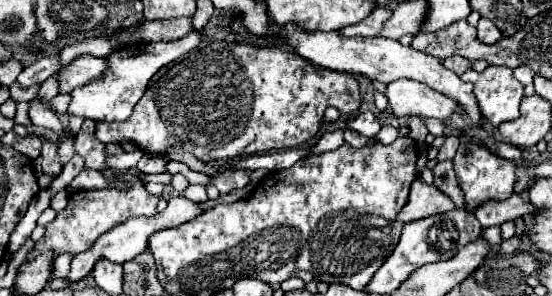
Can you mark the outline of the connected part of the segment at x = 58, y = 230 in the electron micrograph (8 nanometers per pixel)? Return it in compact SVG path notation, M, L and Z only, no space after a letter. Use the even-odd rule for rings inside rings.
M137 148L131 152L121 152L117 156L109 156L105 162L107 168L113 172L111 176L107 176L109 186L95 190L95 192L71 192L67 208L57 212L55 220L47 224L43 238L39 242L35 242L31 252L27 252L27 260L35 260L39 254L45 254L45 252L53 252L53 256L85 252L95 244L95 240L99 236L109 232L113 226L125 222L127 218L131 218L131 216L153 216L157 212L159 198L147 194L143 182L135 174L129 172L131 168L137 168L137 162L141 156L143 156L143 152ZM119 180L129 184L127 190L119 190L115 186Z

